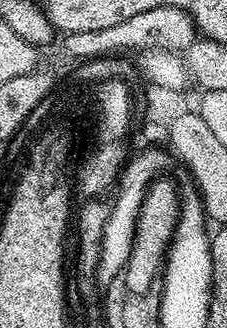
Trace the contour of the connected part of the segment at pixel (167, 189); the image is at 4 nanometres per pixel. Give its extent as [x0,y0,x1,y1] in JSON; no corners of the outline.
[123,178,181,294]

